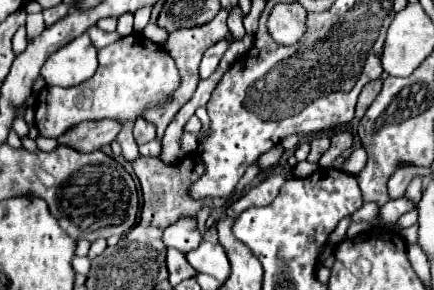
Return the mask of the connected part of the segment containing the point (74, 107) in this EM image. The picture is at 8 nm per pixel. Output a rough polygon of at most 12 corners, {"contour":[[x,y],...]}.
{"contour":[[128,35],[98,51],[78,87],[44,87],[36,127],[58,139],[82,121],[132,125],[180,87],[162,45]]}

